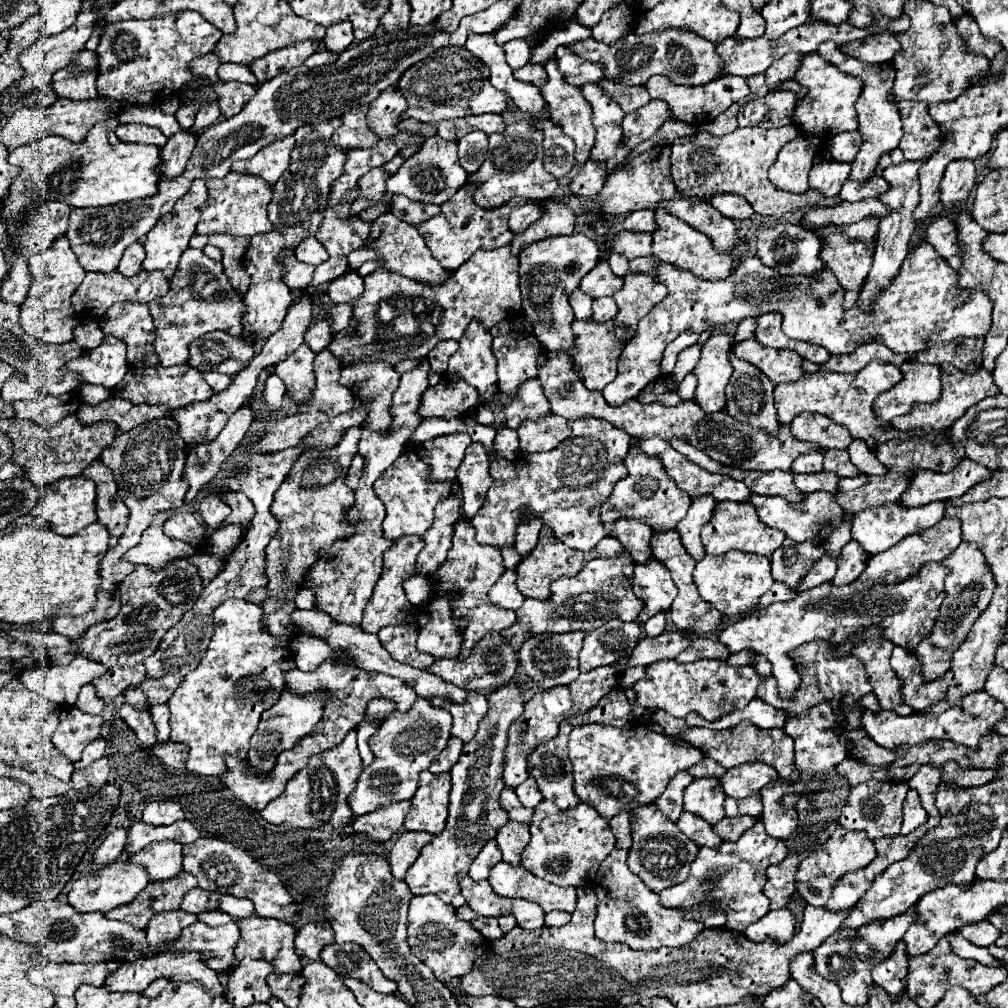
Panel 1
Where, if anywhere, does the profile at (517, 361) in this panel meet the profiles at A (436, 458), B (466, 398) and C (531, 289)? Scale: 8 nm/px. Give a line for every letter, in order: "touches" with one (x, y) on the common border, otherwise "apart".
A: apart
B: apart
C: touches (538, 341)

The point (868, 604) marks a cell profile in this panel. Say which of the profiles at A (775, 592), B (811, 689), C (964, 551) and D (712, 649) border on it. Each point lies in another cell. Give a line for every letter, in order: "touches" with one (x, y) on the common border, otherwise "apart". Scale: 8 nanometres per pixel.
A: touches (775, 601)
B: touches (795, 668)
C: touches (940, 605)
D: touches (725, 645)

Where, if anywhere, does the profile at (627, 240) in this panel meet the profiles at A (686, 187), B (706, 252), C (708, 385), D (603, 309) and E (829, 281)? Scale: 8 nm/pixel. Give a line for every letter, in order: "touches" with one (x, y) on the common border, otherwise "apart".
A: apart
B: touches (651, 245)
C: apart
D: apart
E: touches (642, 256)

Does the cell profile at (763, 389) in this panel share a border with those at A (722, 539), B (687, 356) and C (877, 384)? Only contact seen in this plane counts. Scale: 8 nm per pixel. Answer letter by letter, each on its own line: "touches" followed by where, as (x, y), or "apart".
A: apart
B: apart
C: touches (774, 404)

